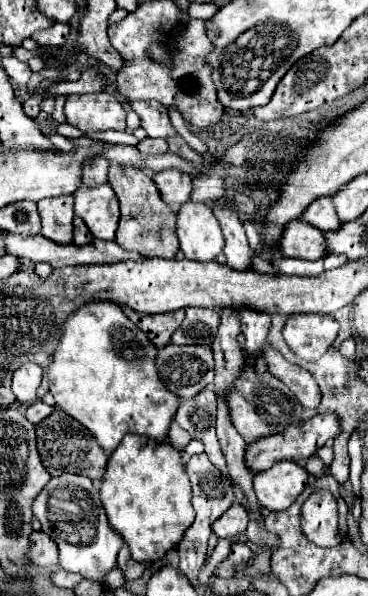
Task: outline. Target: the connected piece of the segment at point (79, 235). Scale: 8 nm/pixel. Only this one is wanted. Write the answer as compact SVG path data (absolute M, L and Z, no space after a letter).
M78 216L74 218L74 244L88 244L88 242L92 242L94 238L92 238L92 234L90 234L90 230L84 226L84 220L80 220Z

